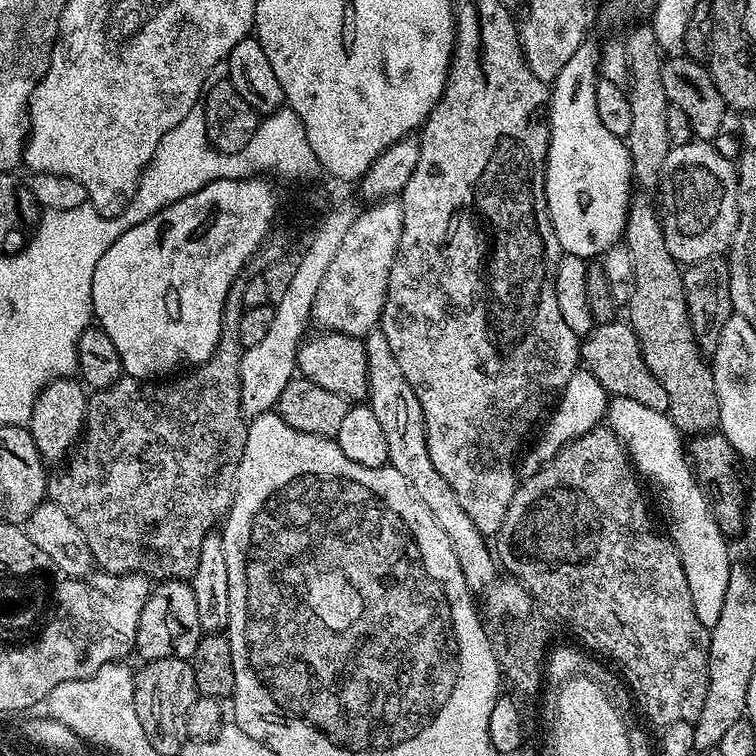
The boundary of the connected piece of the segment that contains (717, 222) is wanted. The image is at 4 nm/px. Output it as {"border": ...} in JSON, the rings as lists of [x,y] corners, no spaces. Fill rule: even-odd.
{"border":[[[712,142],[673,146],[660,171],[658,215],[666,238],[666,250],[677,264],[697,264],[711,256],[724,256],[732,247],[732,235],[740,221],[736,164],[727,160]]]}

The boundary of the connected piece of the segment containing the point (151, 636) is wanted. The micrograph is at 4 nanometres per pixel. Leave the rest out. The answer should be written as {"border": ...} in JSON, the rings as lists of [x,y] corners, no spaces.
{"border":[[[162,580],[149,591],[146,606],[142,606],[134,652],[144,662],[162,658],[191,661],[201,635],[198,605],[191,583],[188,580]]]}

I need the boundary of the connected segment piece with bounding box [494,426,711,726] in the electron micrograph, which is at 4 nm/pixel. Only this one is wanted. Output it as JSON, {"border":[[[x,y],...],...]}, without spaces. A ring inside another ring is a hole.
{"border":[[[607,426],[591,428],[585,436],[571,440],[553,460],[527,477],[529,480],[519,485],[516,497],[506,510],[506,518],[502,522],[498,535],[494,540],[494,552],[509,577],[524,584],[533,598],[544,604],[556,616],[561,616],[572,628],[577,628],[590,643],[604,652],[609,652],[616,659],[615,667],[622,673],[635,703],[644,707],[644,712],[657,726],[670,722],[690,720],[695,722],[705,705],[708,678],[708,655],[710,654],[711,631],[702,622],[698,622],[698,614],[694,614],[694,602],[690,598],[690,586],[686,586],[686,570],[682,570],[682,558],[676,545],[663,531],[656,532],[652,525],[652,512],[648,509],[648,500],[640,489],[641,481],[623,442],[612,433]]]}

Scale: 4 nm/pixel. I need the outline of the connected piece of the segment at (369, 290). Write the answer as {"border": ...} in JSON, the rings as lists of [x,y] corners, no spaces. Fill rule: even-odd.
{"border":[[[383,199],[357,215],[346,234],[326,278],[318,286],[318,298],[312,303],[312,320],[325,333],[345,332],[347,336],[368,335],[380,323],[388,293],[392,263],[402,238],[402,205],[399,199]]]}

